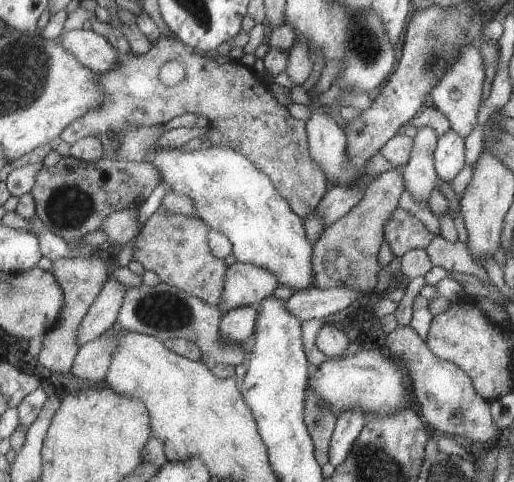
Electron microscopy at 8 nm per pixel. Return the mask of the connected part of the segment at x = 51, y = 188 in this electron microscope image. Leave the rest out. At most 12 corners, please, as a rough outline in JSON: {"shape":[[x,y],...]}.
{"shape":[[65,156],[41,168],[37,218],[67,243],[139,209],[151,162]]}

